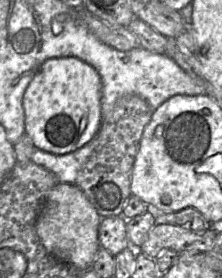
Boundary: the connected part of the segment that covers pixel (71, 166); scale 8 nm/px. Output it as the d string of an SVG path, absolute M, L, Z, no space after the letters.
M94 139L73 152L58 155L35 148L31 161L55 174L59 182L76 184L78 174L94 149Z

